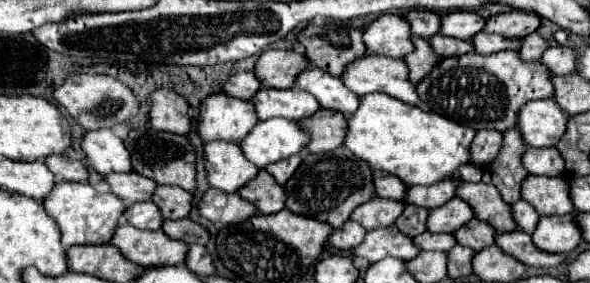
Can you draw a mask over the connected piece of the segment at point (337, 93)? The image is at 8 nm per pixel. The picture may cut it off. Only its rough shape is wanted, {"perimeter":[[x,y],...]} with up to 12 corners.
{"perimeter":[[318,67],[298,75],[294,87],[312,93],[324,109],[350,115],[360,97],[340,77]]}

